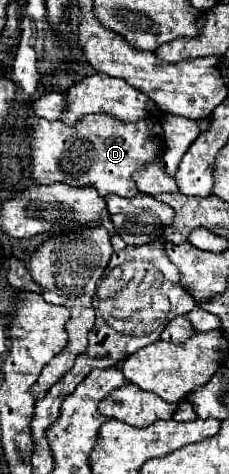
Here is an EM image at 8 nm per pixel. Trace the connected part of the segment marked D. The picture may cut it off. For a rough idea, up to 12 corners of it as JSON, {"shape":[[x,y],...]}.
{"shape":[[88,114],[38,120],[38,184],[138,194],[132,172],[156,158],[162,126]]}

